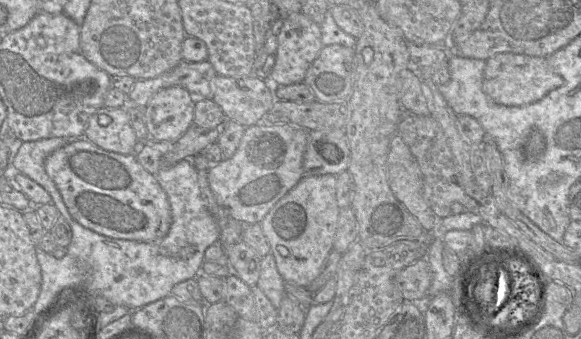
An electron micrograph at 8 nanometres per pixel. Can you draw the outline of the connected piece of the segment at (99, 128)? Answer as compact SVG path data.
M102 107L89 119L84 132L86 139L100 148L119 154L134 154L137 137L127 110Z

